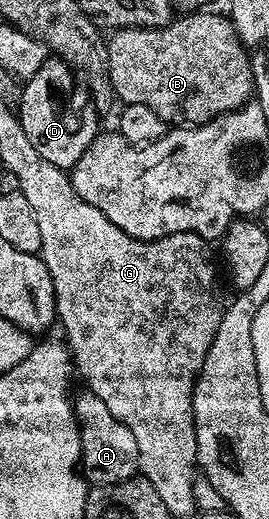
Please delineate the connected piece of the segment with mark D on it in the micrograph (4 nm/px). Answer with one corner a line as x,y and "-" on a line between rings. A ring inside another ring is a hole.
57,56
47,57
45,64
40,68
40,72
36,72
30,78
25,79
22,99
16,111
20,124
24,128
24,136
28,136
28,140
32,140
32,148
36,148
36,152
40,152
40,156
44,156
44,160
48,160
48,164
56,164
65,171
69,171
77,164
80,156
84,156
84,148
88,148
88,144
92,144
94,137
100,133
99,111
95,110
94,103
90,100
89,90
85,88
77,90
74,87
74,78
76,82
75,71
67,66
61,58

